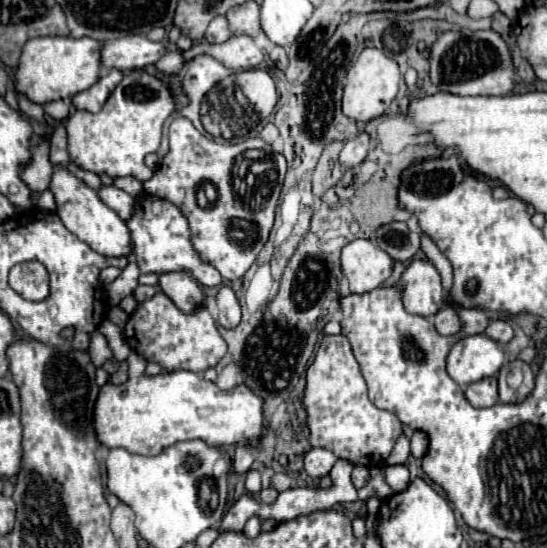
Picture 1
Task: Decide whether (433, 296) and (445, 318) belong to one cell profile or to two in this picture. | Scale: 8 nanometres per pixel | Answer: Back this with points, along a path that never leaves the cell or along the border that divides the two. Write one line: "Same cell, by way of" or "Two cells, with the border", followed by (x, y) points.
Two cells, with the border (431, 318), (439, 310), (441, 310), (441, 308), (444, 308), (444, 305), (448, 303)

